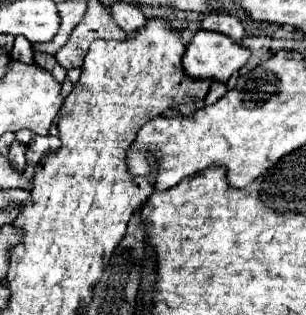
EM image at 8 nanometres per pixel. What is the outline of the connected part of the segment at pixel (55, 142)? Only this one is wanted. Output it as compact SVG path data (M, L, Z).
M47 135L43 137L35 137L34 141L27 147L27 166L24 170L24 177L29 182L35 172L35 167L41 163L49 152L56 151L61 147L59 137Z

